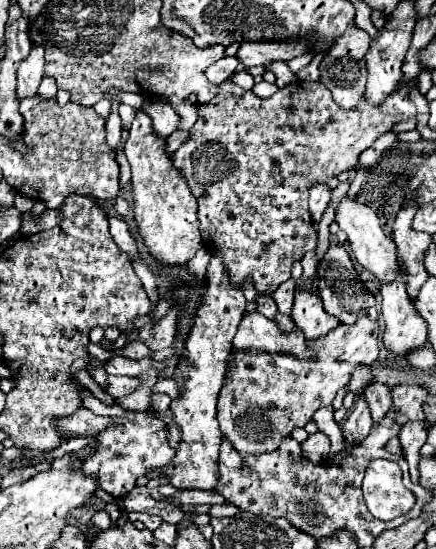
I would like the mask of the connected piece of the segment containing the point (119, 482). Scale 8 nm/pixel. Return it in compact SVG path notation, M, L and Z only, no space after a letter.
M127 413L123 417L115 417L119 423L117 429L105 429L99 435L99 449L93 457L87 459L83 471L99 477L99 487L115 497L125 497L135 485L139 477L145 477L149 471L161 469L169 465L175 457L175 450L167 440L167 425L151 417L147 413Z

